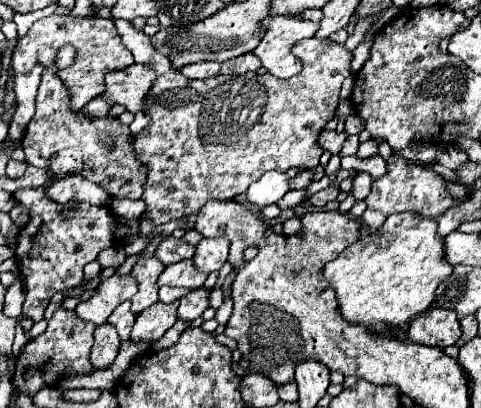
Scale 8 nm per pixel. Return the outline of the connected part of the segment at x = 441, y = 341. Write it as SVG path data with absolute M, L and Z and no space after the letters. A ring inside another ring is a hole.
M430 308L418 318L412 320L408 338L416 344L446 348L458 342L462 336L460 322L456 318L454 310L442 310L442 308Z

